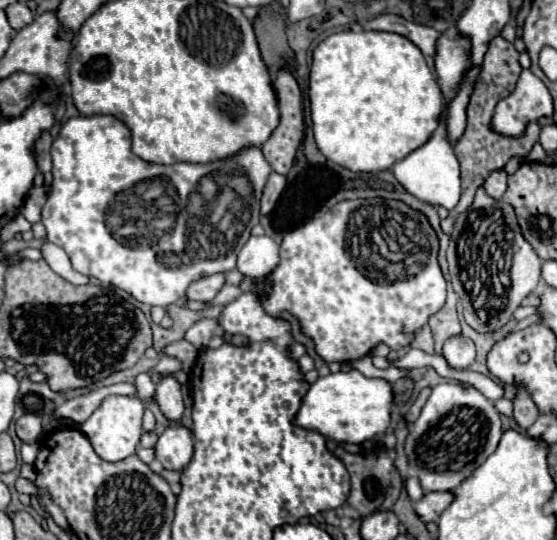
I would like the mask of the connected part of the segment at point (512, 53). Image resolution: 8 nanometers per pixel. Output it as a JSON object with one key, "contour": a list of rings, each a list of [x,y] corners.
{"contour":[[[495,37],[487,47],[483,67],[477,75],[473,95],[469,97],[469,105],[465,109],[467,111],[467,127],[465,127],[465,133],[461,135],[461,139],[455,145],[455,155],[461,163],[461,187],[463,187],[459,213],[469,209],[469,205],[473,203],[475,191],[483,185],[485,177],[489,177],[489,173],[493,173],[493,169],[503,169],[507,165],[507,161],[513,159],[513,157],[525,159],[529,155],[531,147],[537,143],[537,137],[539,137],[539,125],[537,123],[529,123],[521,137],[501,137],[501,133],[491,129],[493,109],[495,109],[497,101],[507,97],[517,85],[517,79],[519,79],[519,73],[521,73],[521,65],[519,65],[517,59],[519,59],[519,53],[503,37]]]}

